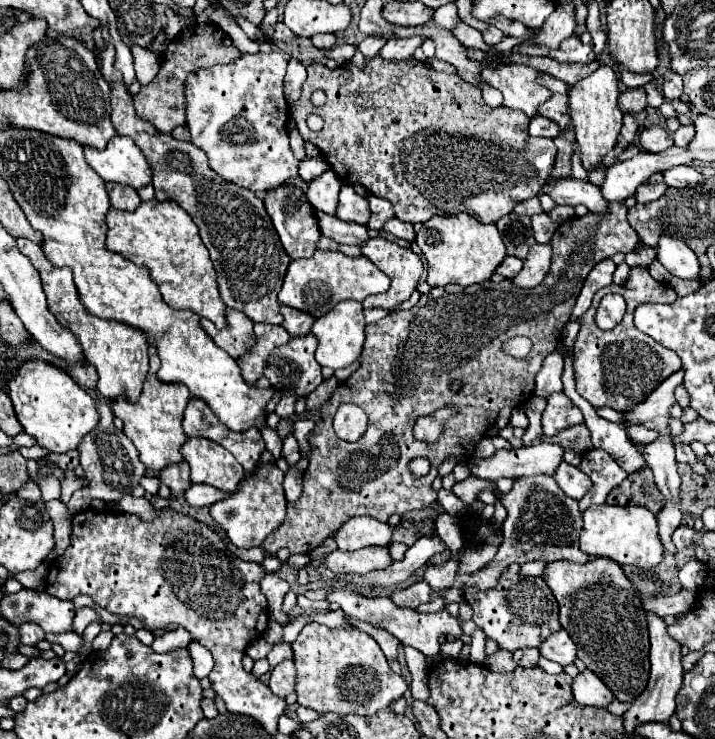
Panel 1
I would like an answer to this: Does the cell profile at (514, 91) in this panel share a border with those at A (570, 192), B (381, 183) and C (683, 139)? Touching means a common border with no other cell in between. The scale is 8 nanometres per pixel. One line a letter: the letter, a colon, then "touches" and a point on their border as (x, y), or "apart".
A: apart
B: touches (517, 109)
C: apart

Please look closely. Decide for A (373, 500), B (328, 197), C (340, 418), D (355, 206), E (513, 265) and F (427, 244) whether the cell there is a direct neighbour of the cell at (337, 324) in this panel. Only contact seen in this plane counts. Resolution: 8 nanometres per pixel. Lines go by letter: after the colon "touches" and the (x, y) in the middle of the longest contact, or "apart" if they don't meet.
A: touches (364, 339)
B: apart
C: apart
D: apart
E: apart
F: apart

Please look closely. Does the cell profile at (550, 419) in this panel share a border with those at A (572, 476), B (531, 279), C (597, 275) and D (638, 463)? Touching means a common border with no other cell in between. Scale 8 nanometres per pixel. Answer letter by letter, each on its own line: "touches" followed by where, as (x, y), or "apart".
A: apart
B: apart
C: apart
D: touches (575, 405)

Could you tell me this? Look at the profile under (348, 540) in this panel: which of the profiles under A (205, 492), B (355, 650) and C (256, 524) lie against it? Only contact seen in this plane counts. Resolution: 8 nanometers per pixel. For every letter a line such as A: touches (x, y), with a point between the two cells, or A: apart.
A: apart
B: apart
C: apart

